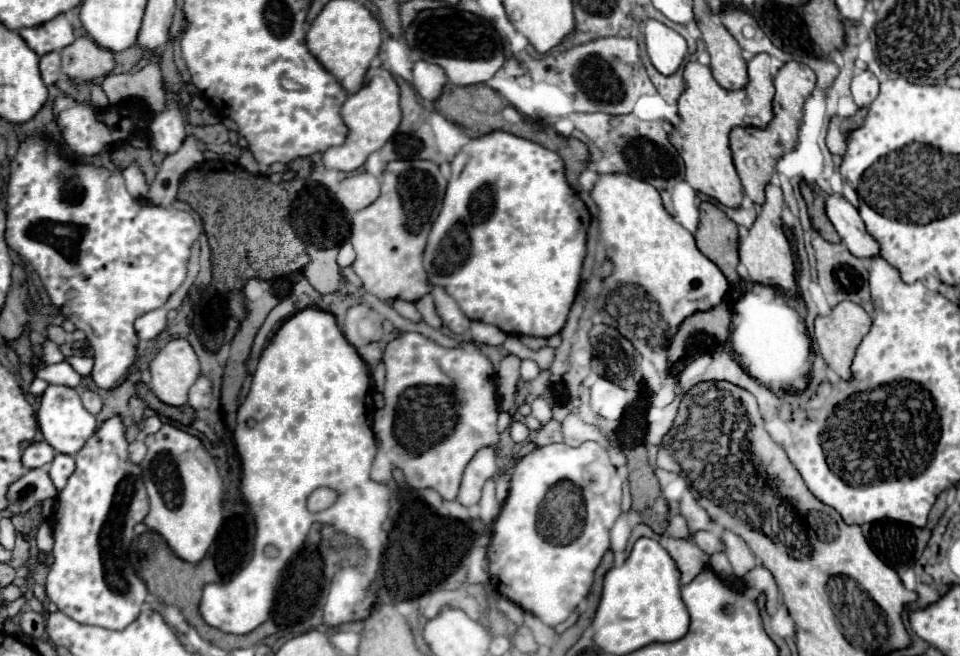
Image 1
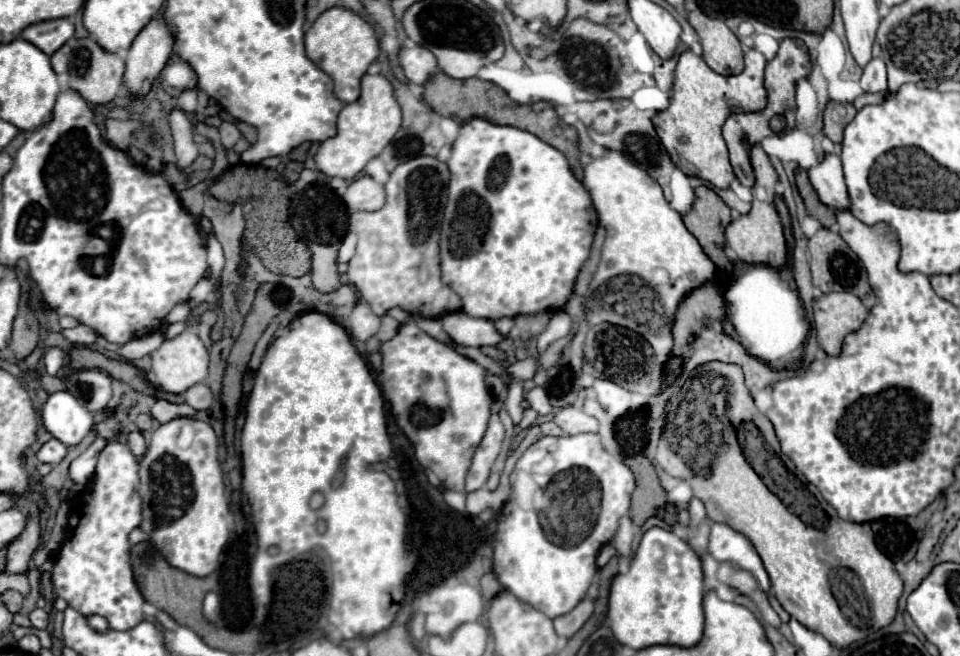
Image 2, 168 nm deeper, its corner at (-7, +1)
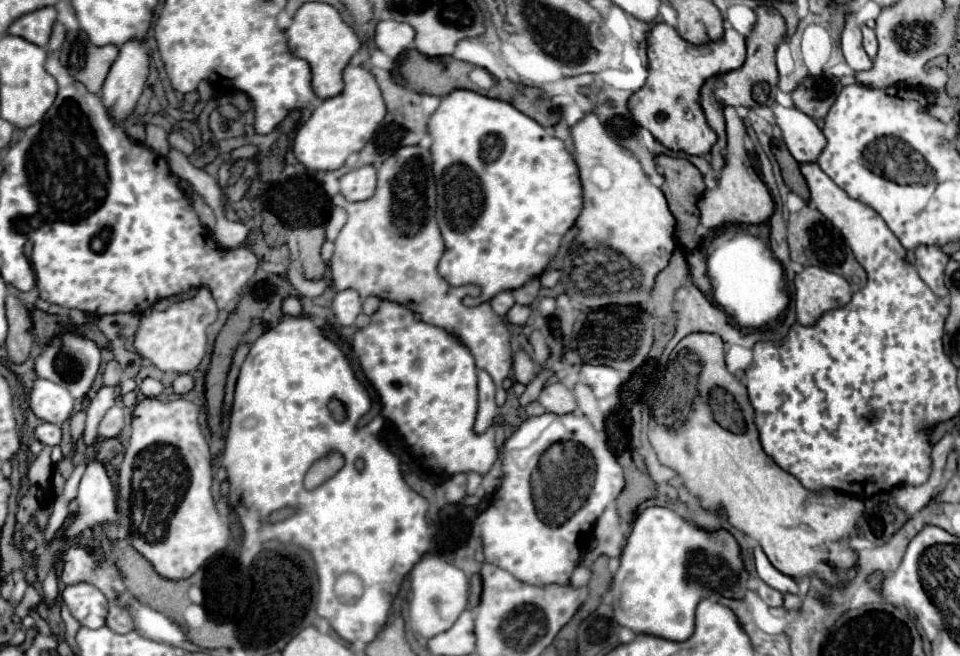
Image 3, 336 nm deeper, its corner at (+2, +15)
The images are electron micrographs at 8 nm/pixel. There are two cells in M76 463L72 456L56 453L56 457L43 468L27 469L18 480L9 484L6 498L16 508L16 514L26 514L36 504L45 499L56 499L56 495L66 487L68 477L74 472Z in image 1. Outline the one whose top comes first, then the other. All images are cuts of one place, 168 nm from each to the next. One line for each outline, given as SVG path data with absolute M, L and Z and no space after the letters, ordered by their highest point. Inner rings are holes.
M56 453L56 457L49 465L46 466L48 475L54 483L54 488L57 488L58 493L66 487L68 477L74 472L76 463L72 456Z
M45 466L43 468L27 469L27 472L18 480L9 484L6 498L10 507L16 504L13 512L23 515L45 499L55 500L58 494Z

